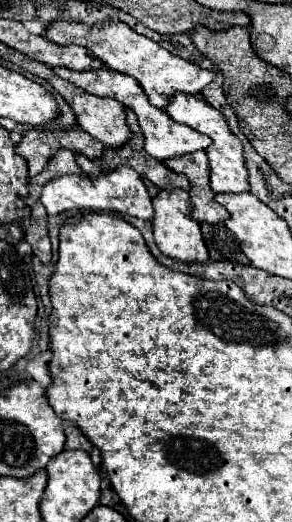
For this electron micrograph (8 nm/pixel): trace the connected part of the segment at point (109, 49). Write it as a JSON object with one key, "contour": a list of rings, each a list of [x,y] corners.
{"contour":[[[55,20],[45,28],[43,36],[47,36],[47,40],[51,40],[55,44],[83,46],[95,58],[99,58],[107,68],[133,76],[139,82],[139,86],[143,88],[149,104],[155,108],[161,108],[161,110],[167,106],[169,98],[175,92],[199,94],[215,78],[213,70],[203,70],[197,64],[171,54],[169,50],[161,48],[157,42],[137,34],[135,30],[131,30],[127,24],[123,24],[119,20],[105,20],[103,24],[95,24],[95,26],[87,26],[81,22],[69,22],[69,20]]]}

